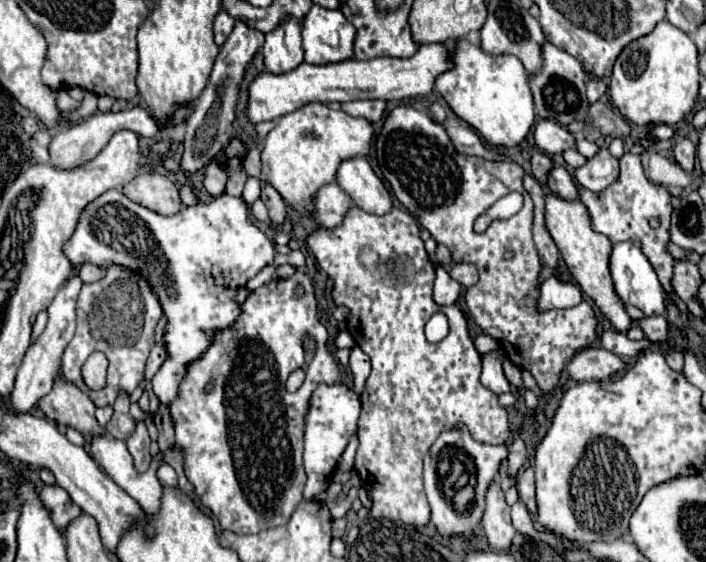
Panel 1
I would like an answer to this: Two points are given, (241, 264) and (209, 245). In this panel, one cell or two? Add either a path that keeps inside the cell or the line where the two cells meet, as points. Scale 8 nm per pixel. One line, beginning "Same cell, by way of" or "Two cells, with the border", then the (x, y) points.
Same cell, by way of (227, 258)

